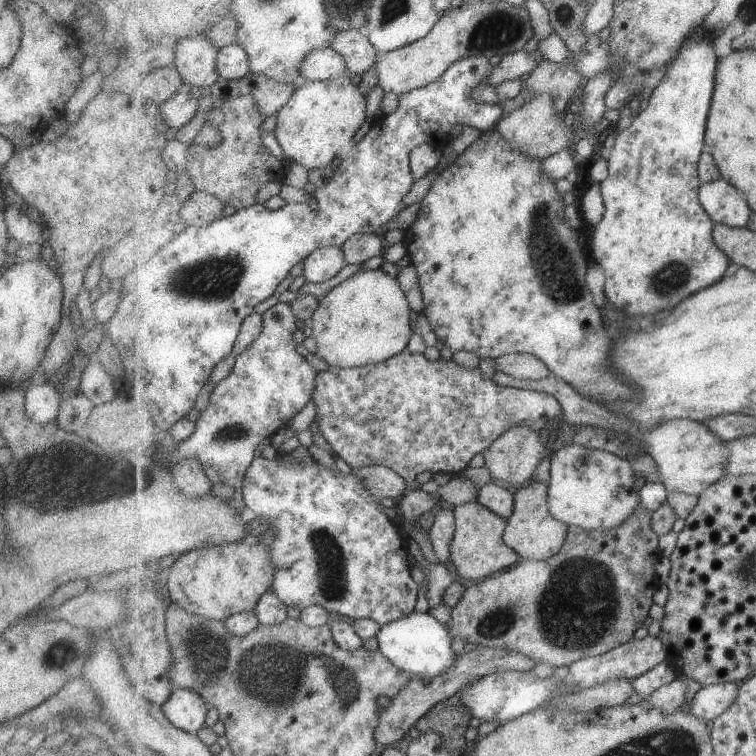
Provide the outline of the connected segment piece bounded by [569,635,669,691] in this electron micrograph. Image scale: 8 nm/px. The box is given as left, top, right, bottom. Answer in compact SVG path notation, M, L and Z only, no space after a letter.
M647 635L642 640L632 639L630 642L624 643L607 653L574 662L569 667L569 674L572 675L572 682L581 691L587 690L590 687L602 685L614 677L624 677L633 680L664 662L668 659L668 654L668 650L659 636L653 638L653 636Z

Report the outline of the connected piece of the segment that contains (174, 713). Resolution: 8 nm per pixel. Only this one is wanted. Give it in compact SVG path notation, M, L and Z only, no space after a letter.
M178 687L162 707L171 724L193 733L205 726L210 708L202 695L194 690Z

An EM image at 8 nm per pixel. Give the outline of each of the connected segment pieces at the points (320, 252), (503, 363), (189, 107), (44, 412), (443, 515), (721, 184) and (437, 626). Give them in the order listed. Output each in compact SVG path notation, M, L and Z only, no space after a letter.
M337 245L318 248L305 258L303 265L305 282L331 280L345 268L344 250Z
M506 354L495 359L494 364L497 371L521 380L539 380L553 374L547 364L534 354Z
M180 90L177 96L173 96L171 100L167 100L161 105L161 114L165 118L165 122L169 124L172 133L183 128L188 122L191 122L199 112L199 101L197 95L188 93L186 90Z
M51 381L31 382L24 394L25 416L31 422L45 424L55 422L59 407L59 394Z
M441 510L429 530L429 539L436 553L437 562L447 564L451 561L451 540L456 532L455 510Z
M723 178L702 184L700 202L715 224L746 228L752 218L752 208L743 194Z
M416 612L407 614L403 618L397 618L389 624L383 624L376 636L378 648L387 658L401 670L407 670L411 674L435 678L441 674L447 674L449 668L457 662L460 654L457 654L453 646L453 636L441 622L435 620L429 612Z

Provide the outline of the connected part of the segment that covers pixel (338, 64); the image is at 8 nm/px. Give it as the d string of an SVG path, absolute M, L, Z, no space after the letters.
M331 46L317 48L311 54L307 54L301 62L301 74L306 80L322 81L349 74L349 68L345 56Z

